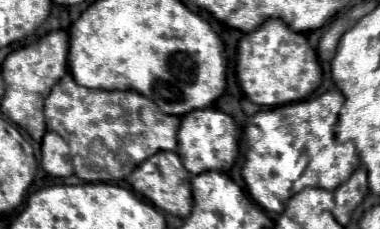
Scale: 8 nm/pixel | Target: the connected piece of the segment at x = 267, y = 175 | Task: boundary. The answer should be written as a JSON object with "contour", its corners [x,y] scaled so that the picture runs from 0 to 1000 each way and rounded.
{"contour":[[[871,389],[829,432],[682,485],[650,520],[645,607],[655,659],[634,755],[655,852],[697,921],[739,930],[750,913],[750,878],[774,852],[774,825],[787,834],[787,817],[789,834],[803,817],[882,834],[945,729],[945,686],[934,677],[929,624],[897,624],[882,598],[882,537],[903,441],[908,424],[897,397]]]}

